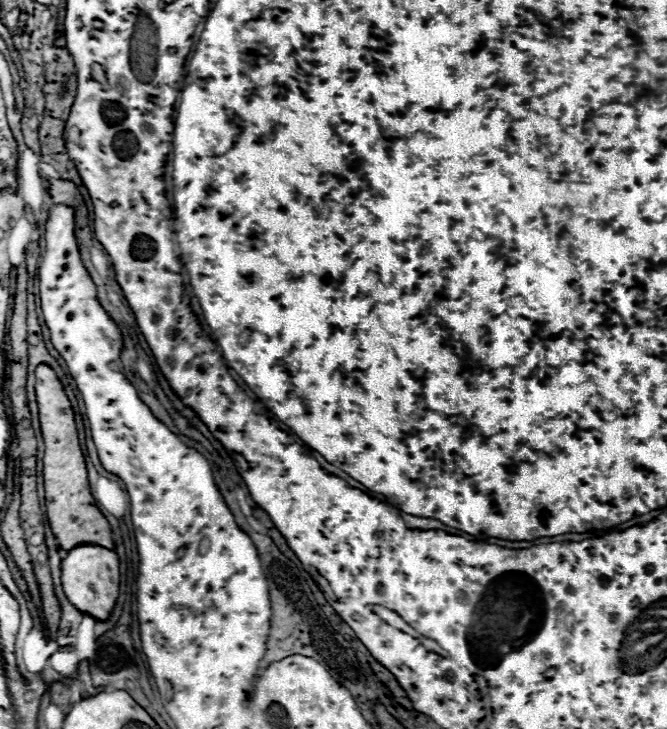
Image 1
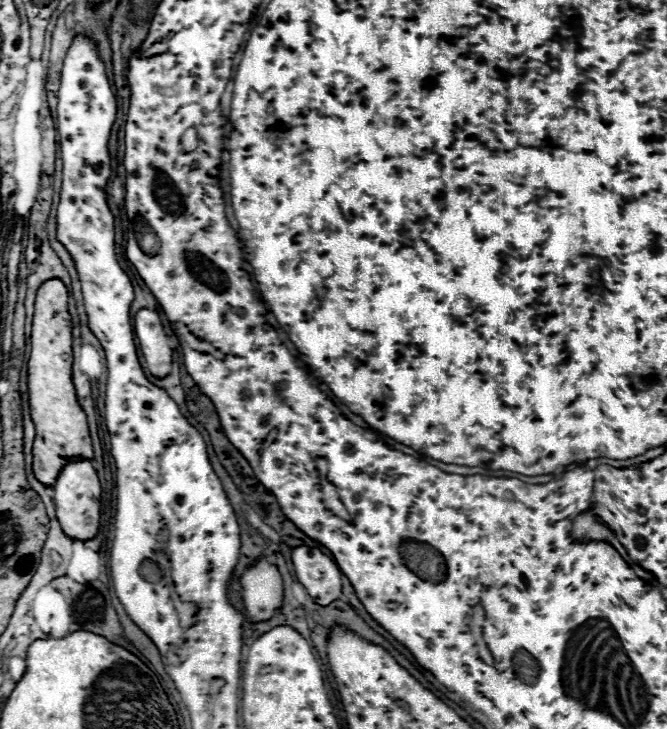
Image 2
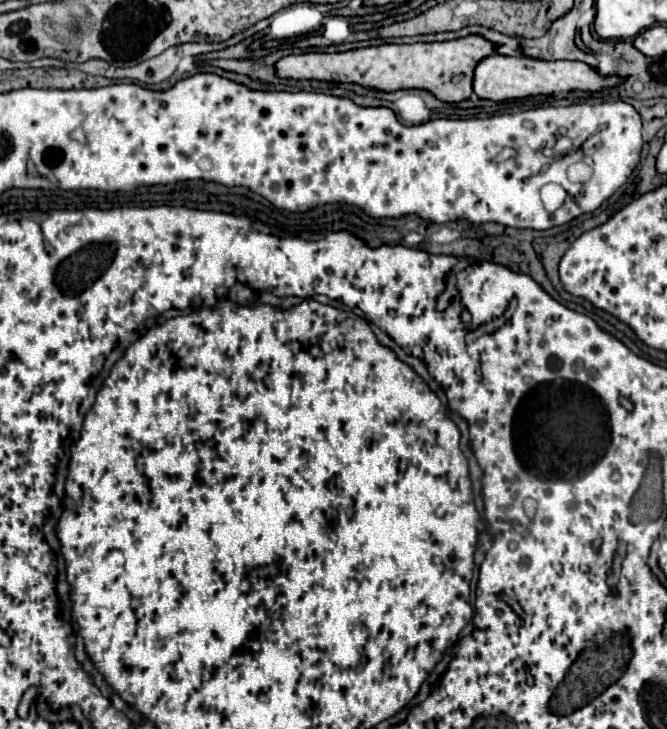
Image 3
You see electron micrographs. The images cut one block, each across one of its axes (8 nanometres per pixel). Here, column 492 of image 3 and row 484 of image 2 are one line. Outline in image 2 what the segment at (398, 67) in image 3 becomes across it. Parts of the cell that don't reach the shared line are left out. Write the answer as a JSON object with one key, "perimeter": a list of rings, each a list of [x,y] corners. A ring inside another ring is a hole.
{"perimeter":[[[46,280],[36,294],[32,322],[32,350],[28,358],[30,414],[36,426],[34,476],[44,486],[54,486],[62,466],[78,458],[94,458],[86,414],[78,404],[72,382],[72,320],[68,312],[68,288],[62,280]]]}

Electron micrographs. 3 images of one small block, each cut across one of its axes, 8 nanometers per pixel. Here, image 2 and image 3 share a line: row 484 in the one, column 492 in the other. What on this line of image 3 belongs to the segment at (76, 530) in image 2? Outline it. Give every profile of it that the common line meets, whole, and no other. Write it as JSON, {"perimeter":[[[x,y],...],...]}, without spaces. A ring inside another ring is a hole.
{"perimeter":[[[490,54],[484,60],[478,62],[474,68],[474,80],[472,90],[480,98],[502,102],[512,98],[526,98],[526,96],[538,96],[538,94],[558,94],[558,92],[572,92],[572,90],[602,90],[608,86],[616,86],[622,80],[614,80],[614,76],[600,76],[582,62],[546,62],[546,60],[532,60],[526,56],[500,56]]]}

